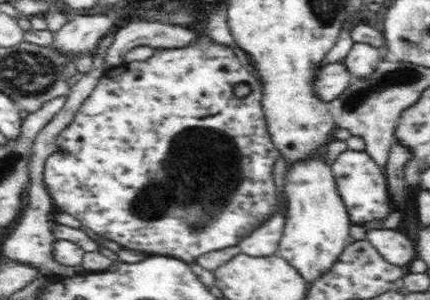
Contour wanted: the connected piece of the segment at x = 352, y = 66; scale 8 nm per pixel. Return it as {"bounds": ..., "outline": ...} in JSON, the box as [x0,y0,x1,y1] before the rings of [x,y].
{"bounds":[343,43,386,80],"outline":[[[356,43],[352,46],[349,54],[343,62],[353,80],[361,80],[370,77],[377,70],[386,54],[382,48],[376,48],[367,43]]]}

